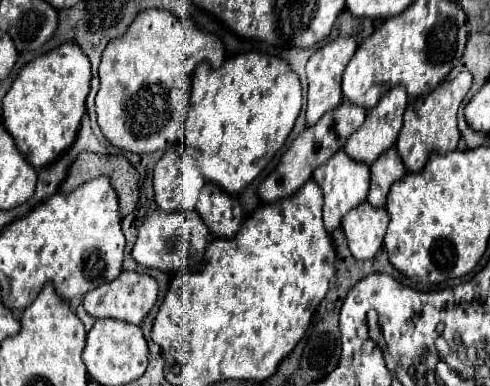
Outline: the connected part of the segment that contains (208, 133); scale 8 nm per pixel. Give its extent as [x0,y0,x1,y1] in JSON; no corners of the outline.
[184,52,300,194]

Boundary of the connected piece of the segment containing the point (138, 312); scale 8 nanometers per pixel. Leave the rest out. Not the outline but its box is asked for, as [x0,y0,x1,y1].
[84,270,158,324]

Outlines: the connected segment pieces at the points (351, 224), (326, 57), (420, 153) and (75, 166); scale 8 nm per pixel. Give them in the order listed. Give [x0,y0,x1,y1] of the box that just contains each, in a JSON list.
[[342,202,388,260],[306,36,356,126],[396,72,472,172],[62,152,138,216]]

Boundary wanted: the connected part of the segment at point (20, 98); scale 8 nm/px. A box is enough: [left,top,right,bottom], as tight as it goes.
[4,42,90,166]

